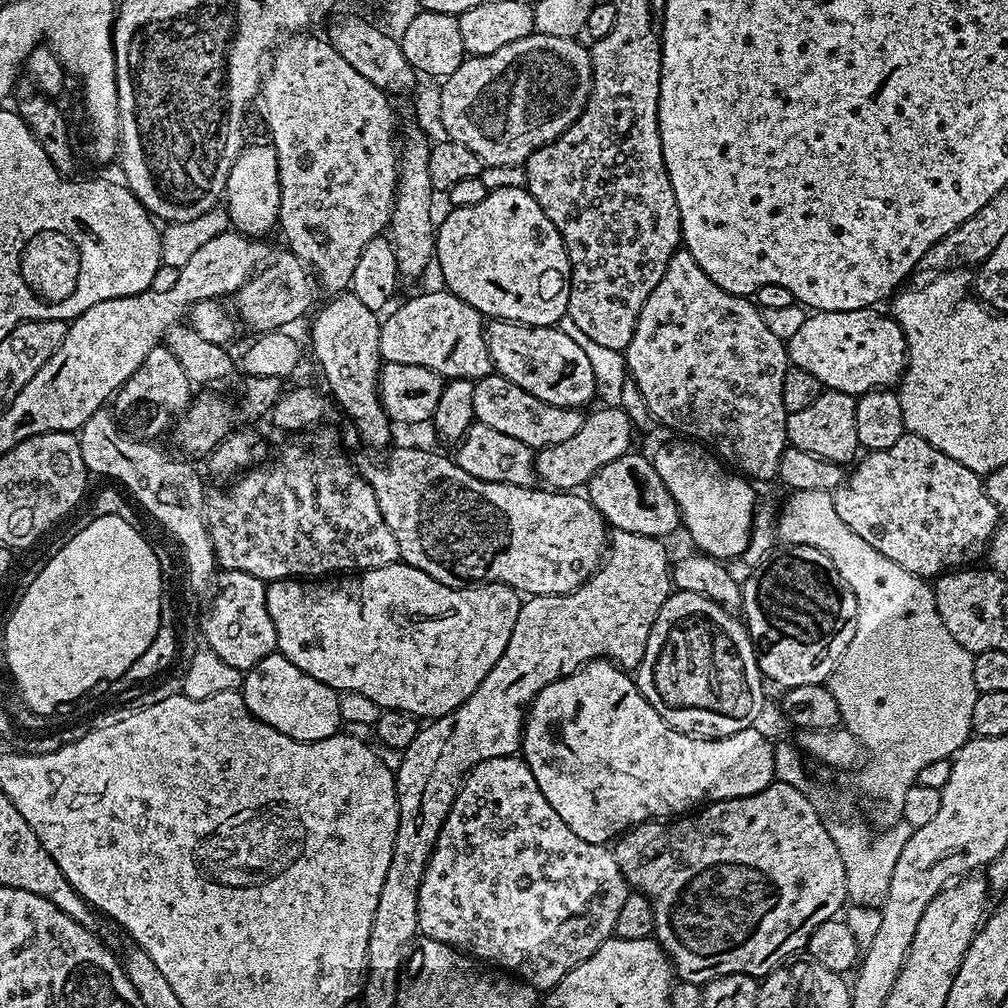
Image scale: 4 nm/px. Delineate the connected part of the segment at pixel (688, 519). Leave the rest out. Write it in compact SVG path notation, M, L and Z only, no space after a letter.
M688 438L672 439L676 440L658 445L650 459L654 470L658 470L658 478L666 482L678 506L683 531L688 531L689 538L705 556L721 562L732 562L735 556L743 557L752 537L752 520L758 507L753 485L709 454L705 445Z

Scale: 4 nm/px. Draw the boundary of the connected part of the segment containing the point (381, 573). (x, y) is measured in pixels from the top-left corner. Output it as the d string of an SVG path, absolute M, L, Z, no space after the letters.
M397 562L381 568L369 568L359 574L348 574L343 578L289 578L271 581L266 587L266 608L270 610L270 622L274 622L279 655L294 662L294 666L298 666L298 670L310 674L310 678L318 678L318 682L335 688L337 693L366 694L366 698L370 698L370 702L374 702L382 710L408 711L417 718L435 718L450 714L458 706L462 706L462 702L466 702L466 698L470 698L470 694L474 694L474 690L482 682L482 678L486 678L486 674L490 674L494 662L498 662L498 658L502 658L502 650L506 650L508 641L508 630L514 626L516 621L517 605L508 604L508 600L517 599L517 596L518 593L505 584L451 588L412 565Z

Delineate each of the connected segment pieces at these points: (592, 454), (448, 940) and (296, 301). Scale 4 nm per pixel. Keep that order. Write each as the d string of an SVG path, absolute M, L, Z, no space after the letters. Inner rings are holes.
M600 406L597 412L588 412L582 422L582 430L558 446L541 448L535 453L536 475L549 489L576 490L587 485L588 479L606 462L622 458L633 447L634 425L630 417L619 406Z
M519 755L490 758L489 760L484 760L477 768L473 768L472 771L464 777L464 785L460 787L458 798L454 798L454 806L450 810L450 814L446 818L446 822L438 834L438 842L430 854L430 862L426 866L426 874L422 878L422 886L418 892L419 935L430 940L437 940L443 944L448 944L452 948L458 948L461 952L475 958L477 961L484 962L483 960L489 960L489 962L492 963L489 965L499 966L501 969L515 974L519 979L523 980L524 983L532 985L533 988L537 990L547 990L553 988L567 972L577 968L586 958L590 958L590 954L594 954L594 950L598 950L598 946L602 946L602 942L613 935L612 927L614 926L614 921L618 918L618 910L622 910L622 902L626 902L629 891L630 889L626 882L626 878L622 874L622 870L616 861L615 851L613 851L611 847L602 844L586 842L586 838L578 838L578 834L574 834L574 830L570 830L570 826L566 826L566 822L562 822L562 818L558 818L558 810L554 810L554 806L550 806L550 802L546 802L546 794L542 794L542 790L538 790L538 782L534 782L534 774L530 774L530 766L523 758Z
M287 250L281 252L277 260L275 257L265 264L234 294L235 315L242 321L243 327L245 324L246 327L253 328L253 333L256 334L287 329L289 327L287 324L302 319L304 315L307 317L308 307L316 300L318 280L311 267L303 260L299 260L293 252Z

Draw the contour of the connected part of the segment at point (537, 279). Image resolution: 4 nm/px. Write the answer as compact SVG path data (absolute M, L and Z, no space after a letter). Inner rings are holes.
M493 187L482 202L453 207L436 229L434 260L437 265L440 263L443 287L472 306L481 317L512 320L515 324L529 324L532 328L550 328L559 325L568 315L572 271L566 246L554 222L542 214L542 206L534 202L527 187L519 187Z

